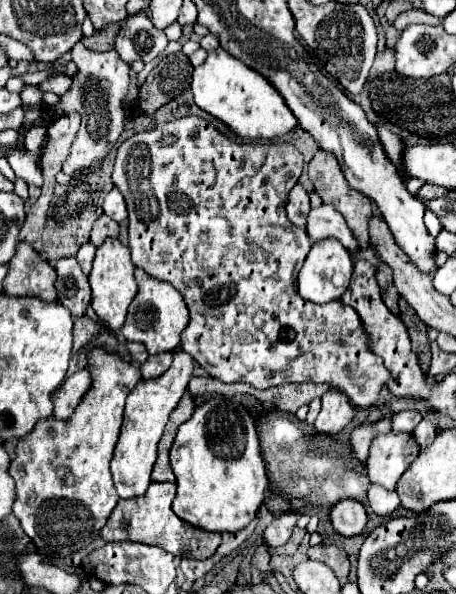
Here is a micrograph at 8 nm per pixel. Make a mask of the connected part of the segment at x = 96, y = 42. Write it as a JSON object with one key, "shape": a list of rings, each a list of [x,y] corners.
{"shape":[[[108,24],[108,26],[104,26],[102,30],[96,30],[90,38],[84,36],[80,42],[82,42],[86,48],[90,48],[90,50],[100,50],[100,52],[112,50],[112,48],[114,48],[112,44],[114,44],[114,38],[116,38],[120,26],[122,26],[122,24]]]}

